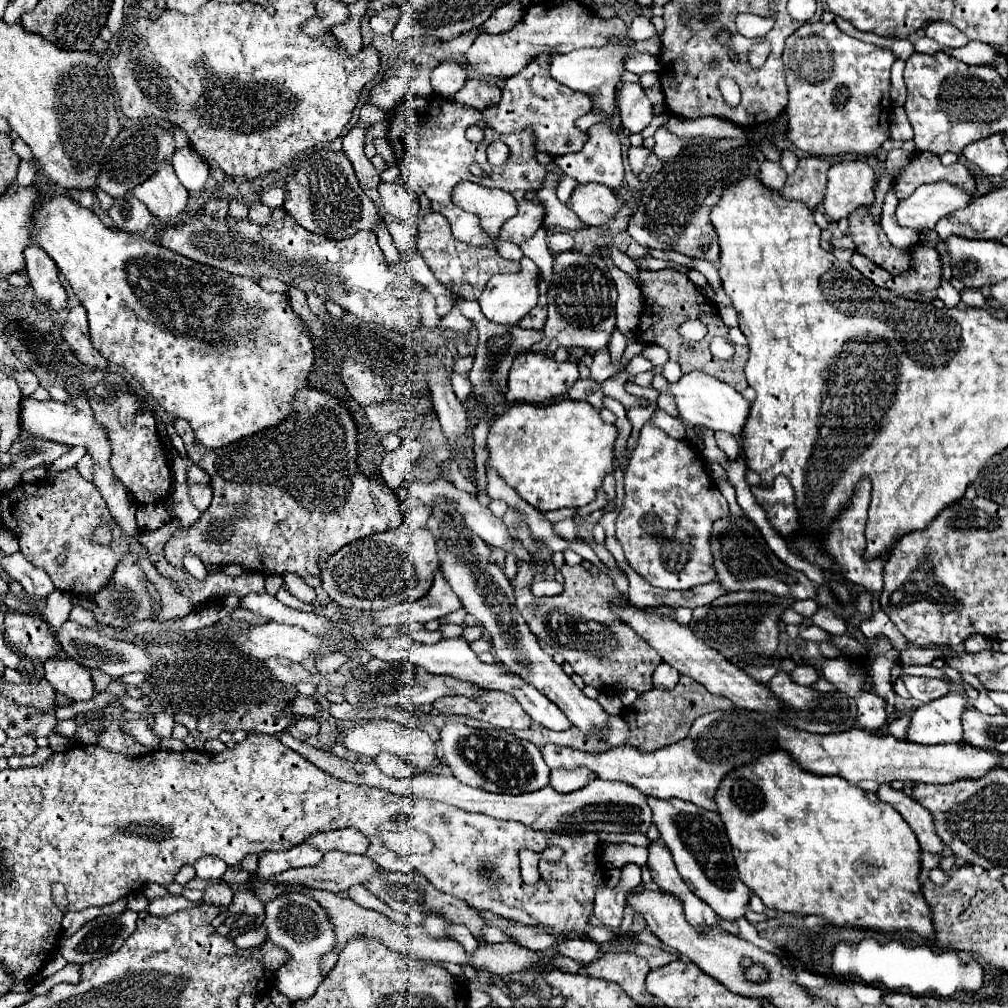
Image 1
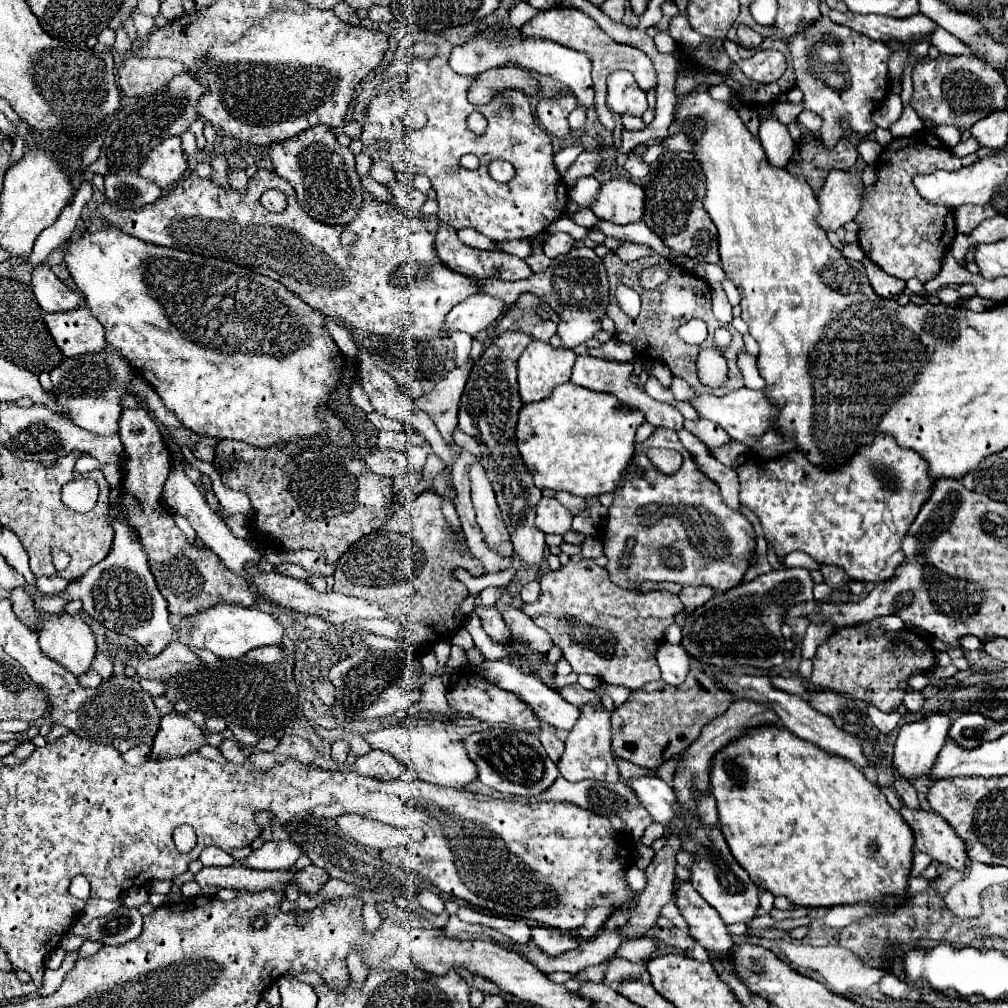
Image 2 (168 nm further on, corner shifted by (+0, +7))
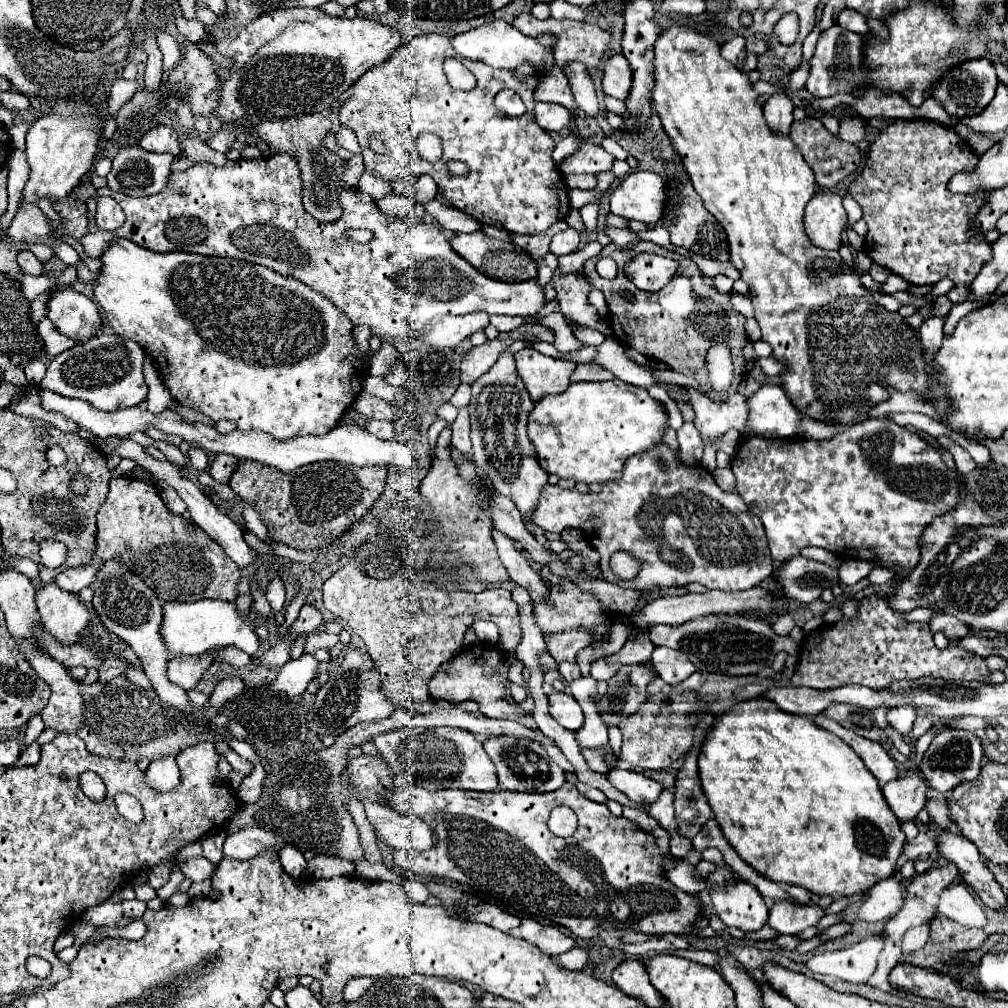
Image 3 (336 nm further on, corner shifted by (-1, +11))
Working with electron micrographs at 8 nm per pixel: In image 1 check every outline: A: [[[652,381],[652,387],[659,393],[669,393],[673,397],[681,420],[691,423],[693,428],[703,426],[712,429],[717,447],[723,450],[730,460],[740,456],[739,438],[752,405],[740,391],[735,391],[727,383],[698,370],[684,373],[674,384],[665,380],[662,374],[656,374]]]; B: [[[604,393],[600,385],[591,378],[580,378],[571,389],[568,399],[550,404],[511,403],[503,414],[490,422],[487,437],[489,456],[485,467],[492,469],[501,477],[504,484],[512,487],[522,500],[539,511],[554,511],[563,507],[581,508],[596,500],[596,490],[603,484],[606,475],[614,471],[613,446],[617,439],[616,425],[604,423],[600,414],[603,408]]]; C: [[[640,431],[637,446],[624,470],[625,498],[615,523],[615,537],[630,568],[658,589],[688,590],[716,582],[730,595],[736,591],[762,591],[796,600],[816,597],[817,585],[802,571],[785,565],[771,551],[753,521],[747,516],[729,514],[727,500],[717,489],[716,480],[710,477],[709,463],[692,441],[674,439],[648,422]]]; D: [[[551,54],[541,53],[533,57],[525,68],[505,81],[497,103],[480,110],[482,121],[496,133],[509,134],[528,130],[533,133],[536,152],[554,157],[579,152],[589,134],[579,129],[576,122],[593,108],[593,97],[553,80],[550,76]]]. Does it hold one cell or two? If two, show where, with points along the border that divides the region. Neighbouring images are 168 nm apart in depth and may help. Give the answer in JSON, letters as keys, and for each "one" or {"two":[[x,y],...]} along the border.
{"A":{"two":[[714,431],[728,432],[738,439]]},"B":{"two":[[568,399],[584,400],[599,410]]},"C":{"two":[[728,514],[717,518],[711,525],[709,548],[713,555],[714,581]]},"D":"one"}

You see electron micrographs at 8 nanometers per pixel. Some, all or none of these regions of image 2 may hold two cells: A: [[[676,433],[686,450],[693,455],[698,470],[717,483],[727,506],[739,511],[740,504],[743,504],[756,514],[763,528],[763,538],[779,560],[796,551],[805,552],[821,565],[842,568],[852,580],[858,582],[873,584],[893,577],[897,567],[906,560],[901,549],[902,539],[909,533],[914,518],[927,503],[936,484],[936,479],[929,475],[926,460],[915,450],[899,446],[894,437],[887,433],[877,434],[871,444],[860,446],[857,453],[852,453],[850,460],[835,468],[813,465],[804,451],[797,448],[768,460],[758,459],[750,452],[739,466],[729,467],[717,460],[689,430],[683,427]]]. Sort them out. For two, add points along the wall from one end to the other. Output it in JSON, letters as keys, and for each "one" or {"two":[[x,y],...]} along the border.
{"A":{"two":[[736,467],[738,497],[741,503]]}}

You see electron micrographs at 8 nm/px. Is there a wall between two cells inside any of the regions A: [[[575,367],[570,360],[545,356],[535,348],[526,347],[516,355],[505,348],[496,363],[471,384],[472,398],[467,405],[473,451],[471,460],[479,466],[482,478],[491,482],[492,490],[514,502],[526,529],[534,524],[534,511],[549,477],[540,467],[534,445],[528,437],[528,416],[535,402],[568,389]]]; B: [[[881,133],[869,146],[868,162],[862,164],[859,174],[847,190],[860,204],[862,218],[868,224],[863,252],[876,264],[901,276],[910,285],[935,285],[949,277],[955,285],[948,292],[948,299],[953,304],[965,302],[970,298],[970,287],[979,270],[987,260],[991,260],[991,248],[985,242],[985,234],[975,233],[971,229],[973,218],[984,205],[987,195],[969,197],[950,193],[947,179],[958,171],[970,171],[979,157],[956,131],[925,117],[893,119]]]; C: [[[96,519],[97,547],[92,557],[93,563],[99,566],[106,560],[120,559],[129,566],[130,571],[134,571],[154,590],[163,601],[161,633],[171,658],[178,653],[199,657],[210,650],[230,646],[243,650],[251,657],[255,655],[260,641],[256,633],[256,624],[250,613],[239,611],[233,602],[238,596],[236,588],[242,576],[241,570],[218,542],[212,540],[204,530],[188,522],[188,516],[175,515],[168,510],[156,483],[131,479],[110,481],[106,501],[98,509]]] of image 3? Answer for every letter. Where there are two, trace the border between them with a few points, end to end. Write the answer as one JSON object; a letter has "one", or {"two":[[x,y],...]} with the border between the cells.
{"A":{"two":[[515,355],[516,371],[526,392],[534,402]]},"B":"one","C":{"two":[[232,601],[205,598],[196,601],[166,601],[163,603]]}}

